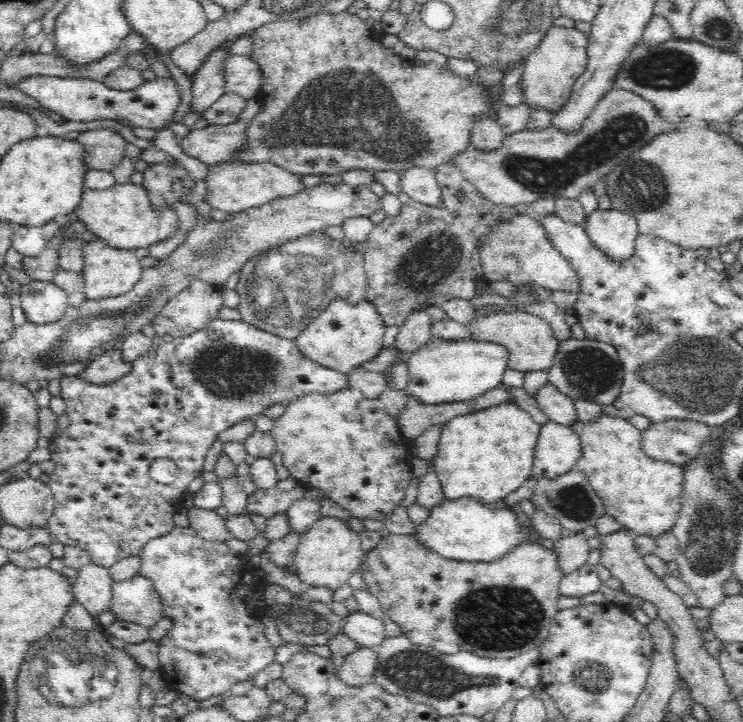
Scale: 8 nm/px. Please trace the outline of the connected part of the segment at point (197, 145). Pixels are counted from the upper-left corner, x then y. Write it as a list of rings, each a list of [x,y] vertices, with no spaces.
[[[240,120],[222,126],[209,124],[202,130],[191,130],[179,146],[188,156],[208,166],[230,161],[246,144],[247,126],[248,123]]]

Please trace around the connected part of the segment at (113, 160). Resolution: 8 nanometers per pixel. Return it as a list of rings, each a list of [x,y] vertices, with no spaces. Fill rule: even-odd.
[[[98,128],[81,132],[76,139],[84,145],[84,161],[90,169],[110,171],[126,156],[126,140],[116,130]]]

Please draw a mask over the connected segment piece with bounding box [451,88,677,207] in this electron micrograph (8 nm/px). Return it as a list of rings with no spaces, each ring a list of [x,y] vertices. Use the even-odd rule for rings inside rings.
[[[614,88],[609,90],[596,103],[589,117],[581,124],[580,130],[568,133],[554,125],[542,130],[524,129],[520,132],[505,135],[504,142],[498,150],[476,150],[470,144],[462,154],[452,158],[452,163],[462,171],[462,175],[487,198],[497,205],[514,207],[517,204],[529,205],[540,198],[556,200],[556,198],[578,198],[585,191],[594,188],[597,182],[614,170],[615,166],[622,164],[630,158],[635,151],[640,150],[656,138],[677,127],[671,122],[666,122],[656,107],[642,98],[639,94]]]

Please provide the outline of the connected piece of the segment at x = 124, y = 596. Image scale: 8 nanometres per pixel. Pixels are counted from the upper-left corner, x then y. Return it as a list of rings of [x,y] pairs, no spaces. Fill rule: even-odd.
[[[140,574],[124,582],[112,583],[109,609],[120,620],[149,628],[164,617],[162,597],[154,589],[152,579]]]

